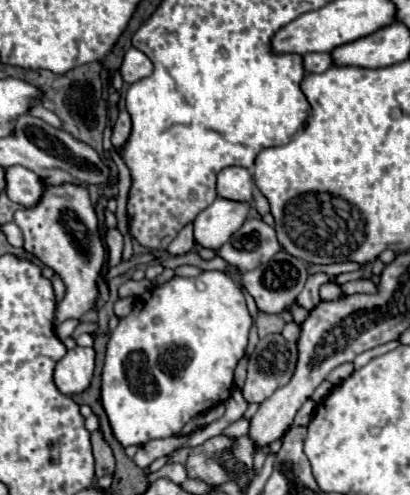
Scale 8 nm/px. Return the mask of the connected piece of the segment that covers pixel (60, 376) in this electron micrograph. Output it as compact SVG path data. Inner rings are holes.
M75 347L55 367L55 385L63 395L83 393L93 377L95 351L93 347Z

